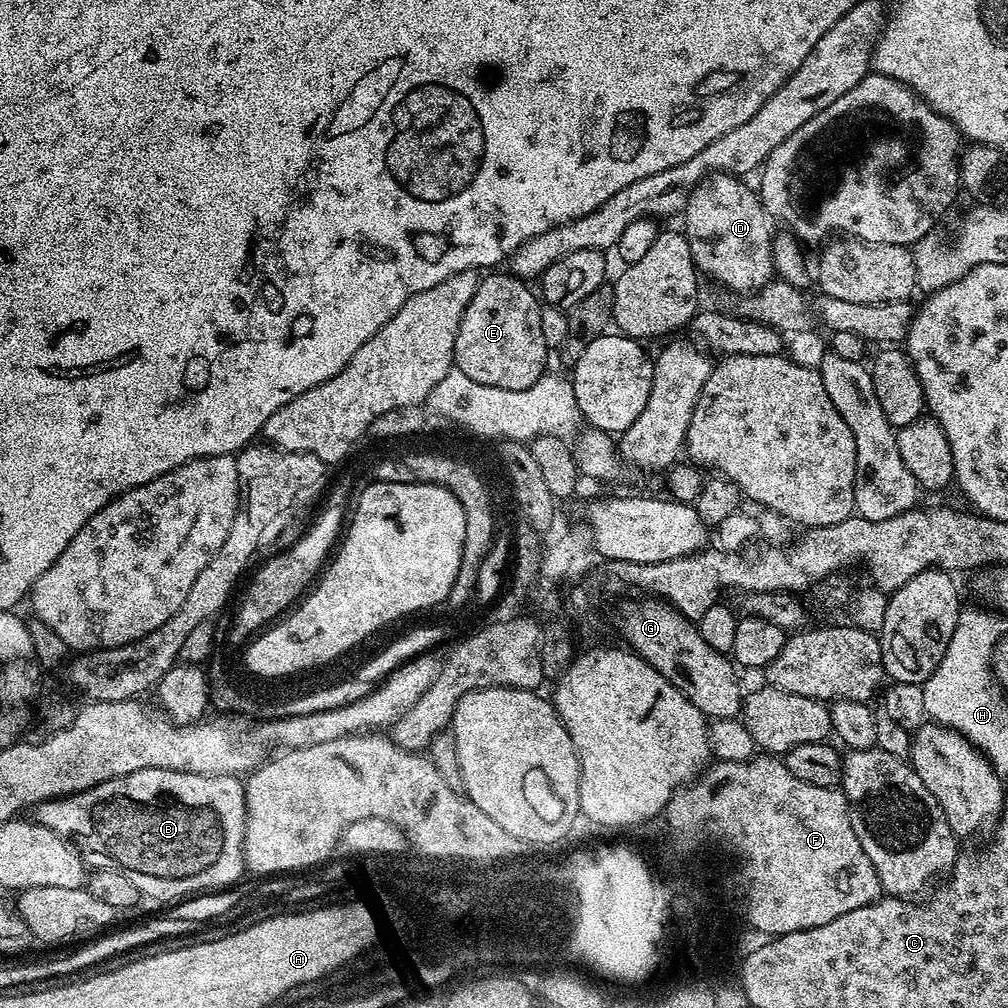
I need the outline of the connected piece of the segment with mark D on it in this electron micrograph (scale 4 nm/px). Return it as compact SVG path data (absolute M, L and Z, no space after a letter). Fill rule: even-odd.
M717 170L705 176L704 179L700 181L699 186L690 194L688 204L684 207L682 219L684 219L685 229L683 228L683 231L687 235L688 245L692 251L692 261L695 262L697 269L699 269L703 275L705 272L705 274L708 275L710 279L717 280L717 282L720 283L722 287L729 288L729 290L732 292L748 292L744 294L752 294L763 288L769 280L773 279L774 269L772 267L772 238L774 232L773 229L768 229L768 224L770 225L770 217L768 213L765 212L763 206L760 205L759 195L757 195L753 189L751 192L751 190L748 189L747 186L744 185L740 180L743 179L741 179L739 175L729 174L724 170Z

